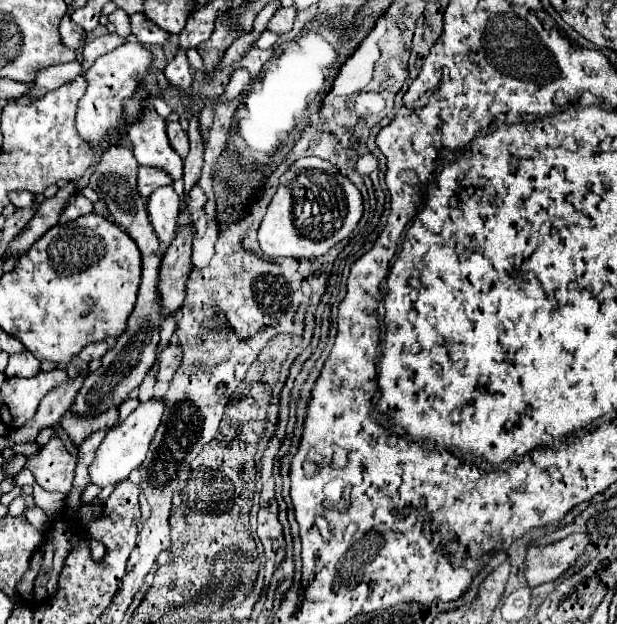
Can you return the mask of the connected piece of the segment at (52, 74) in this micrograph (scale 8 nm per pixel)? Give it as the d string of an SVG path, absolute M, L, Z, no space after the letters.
M78 60L68 62L68 64L50 66L50 68L42 70L42 72L38 74L38 78L36 78L36 82L34 82L34 88L32 88L26 96L18 98L16 102L18 102L18 104L30 104L30 102L42 98L44 94L48 94L50 90L58 88L60 84L64 84L66 80L74 80L78 74L82 74L82 68L80 68Z

